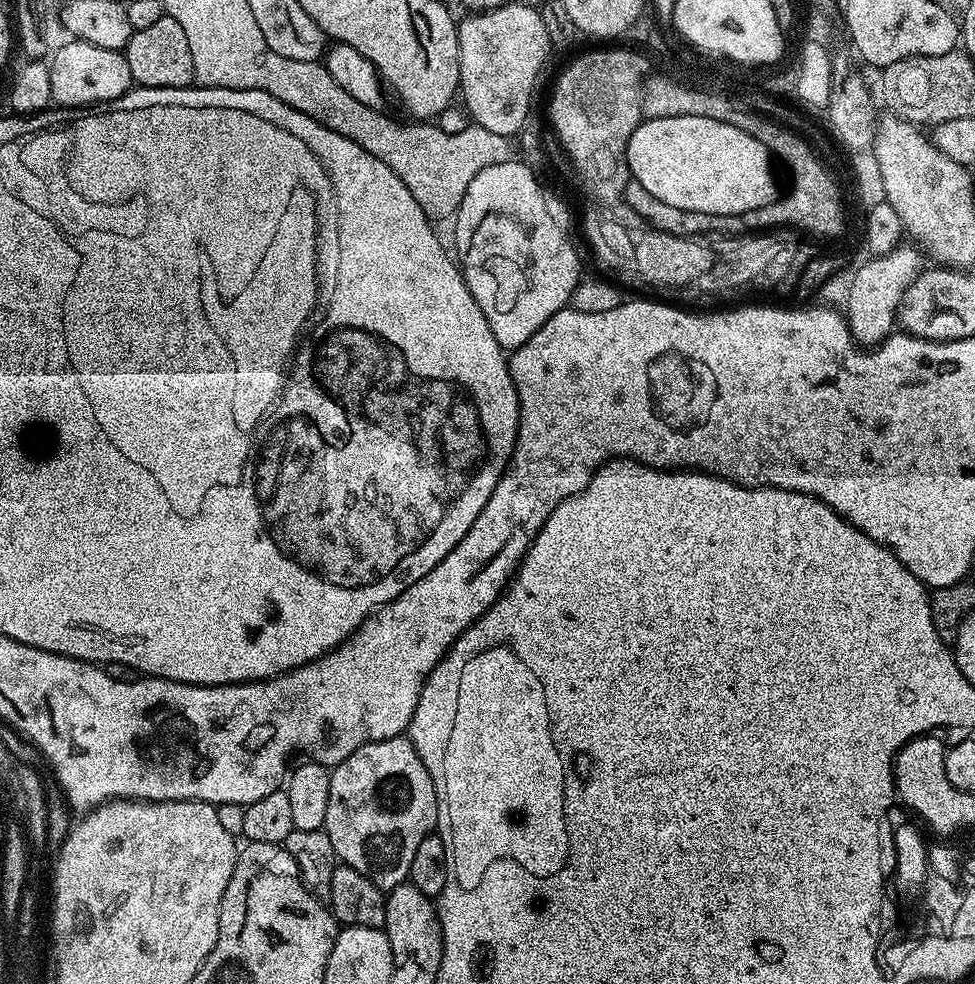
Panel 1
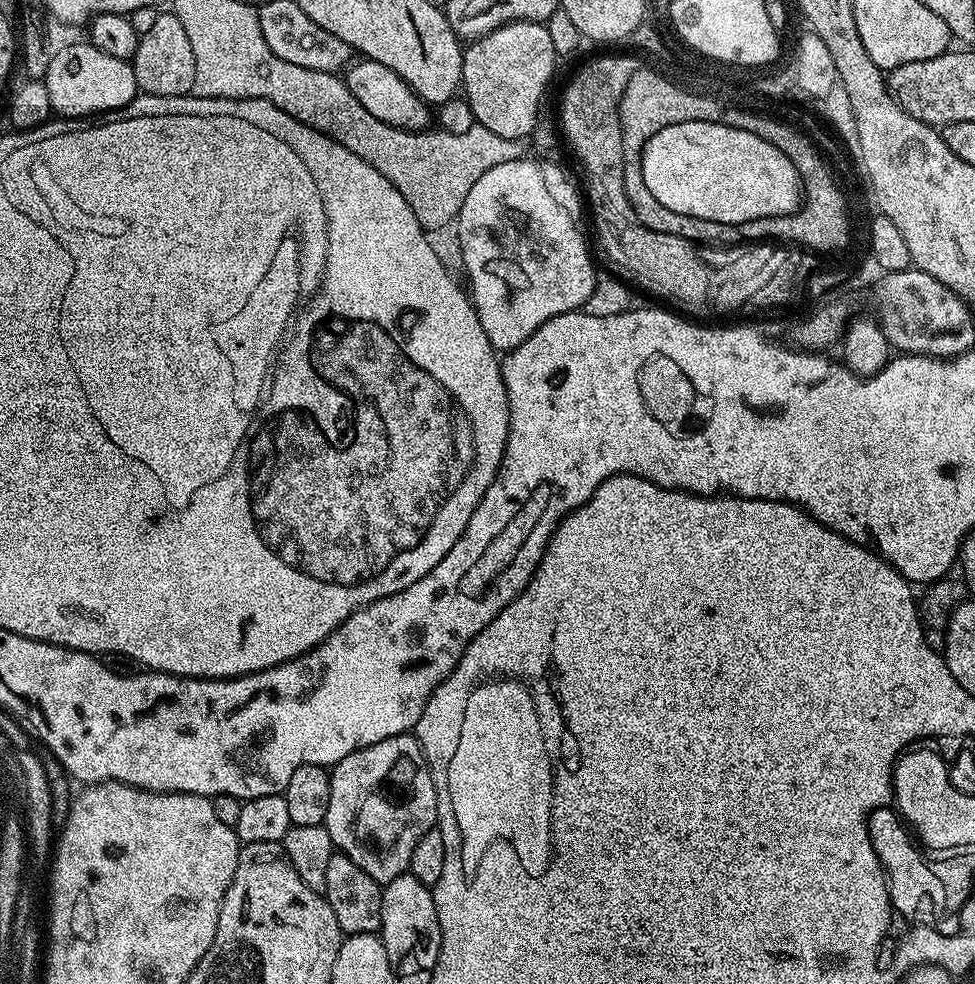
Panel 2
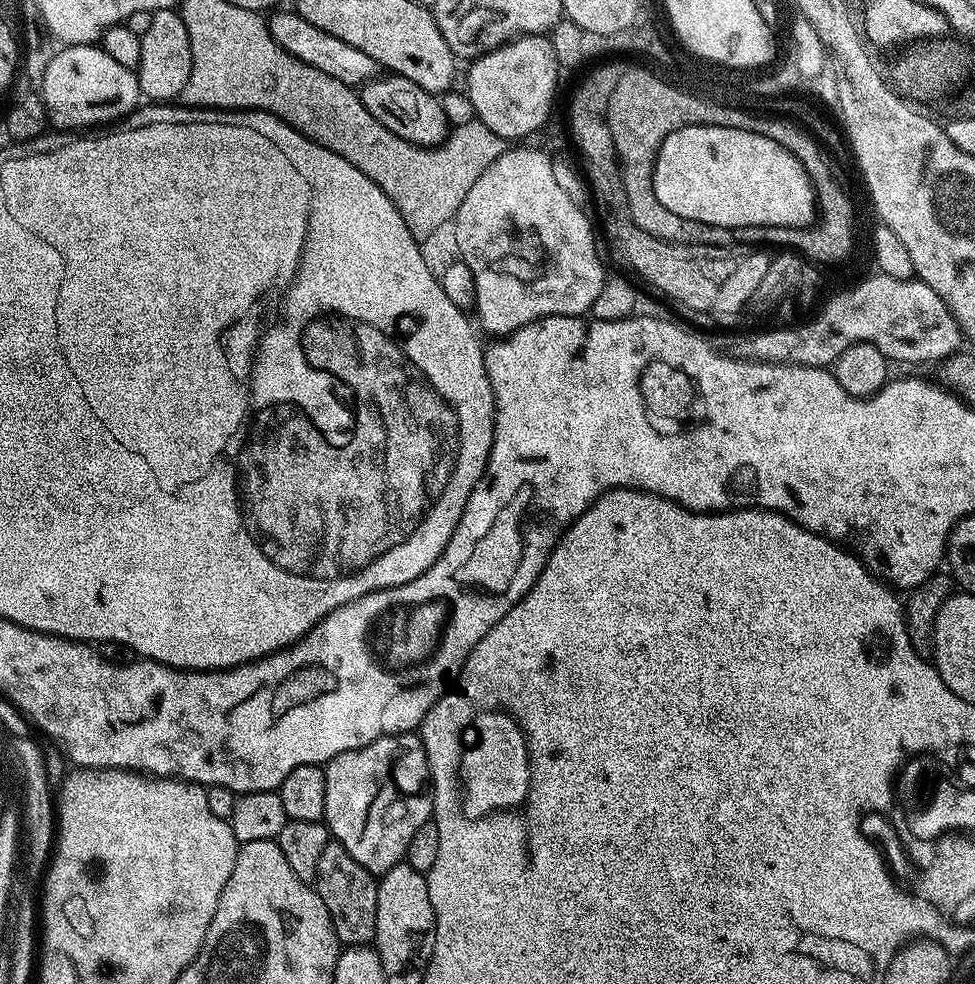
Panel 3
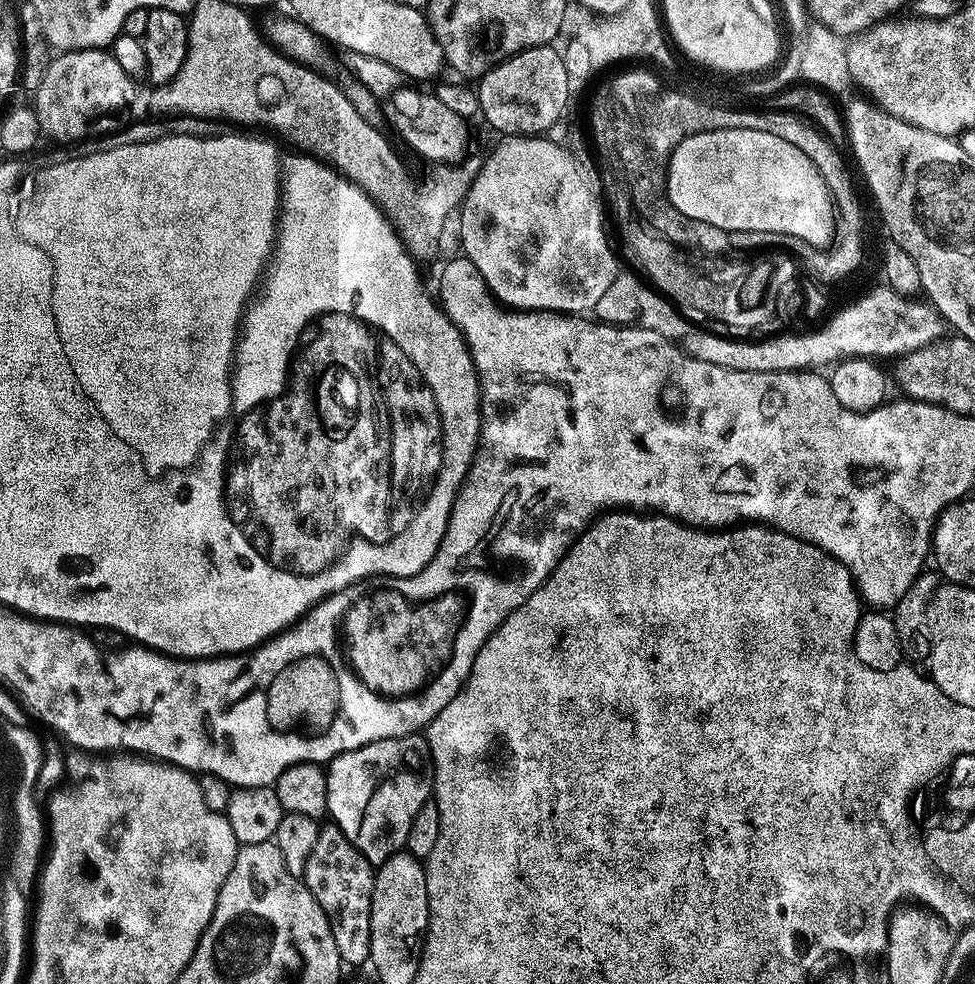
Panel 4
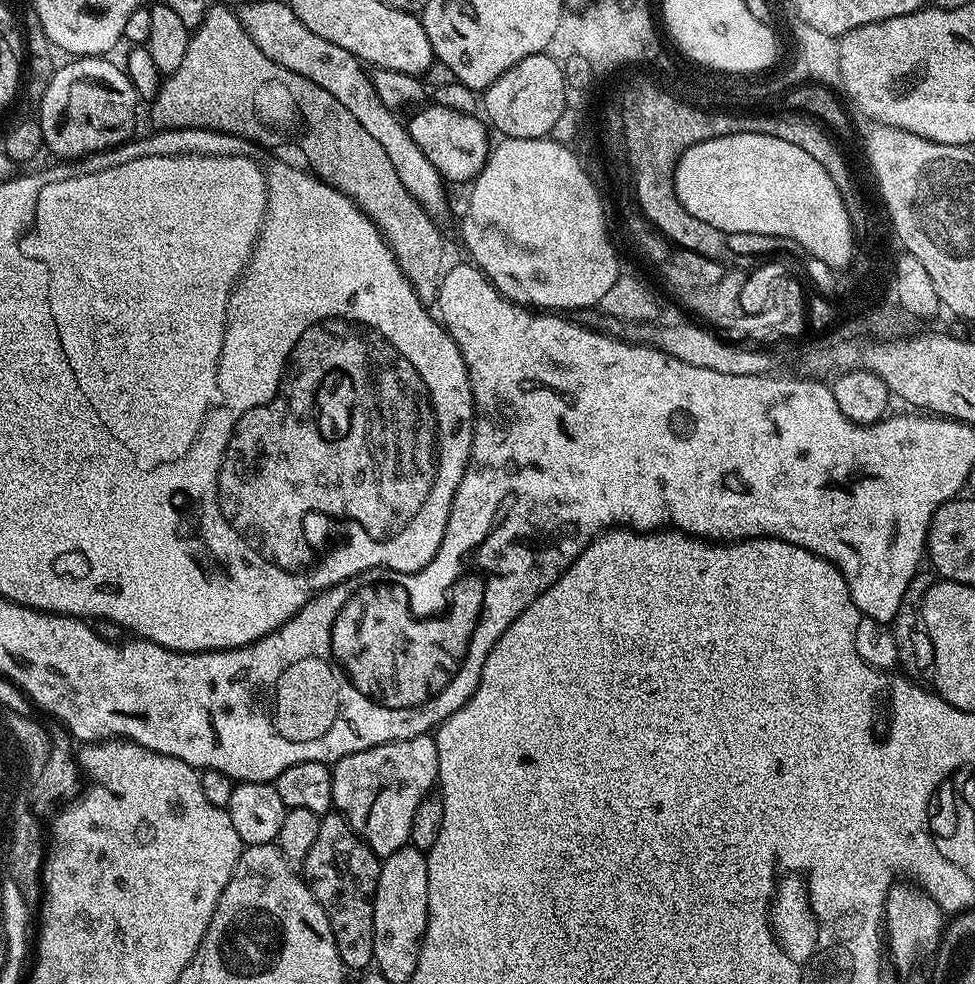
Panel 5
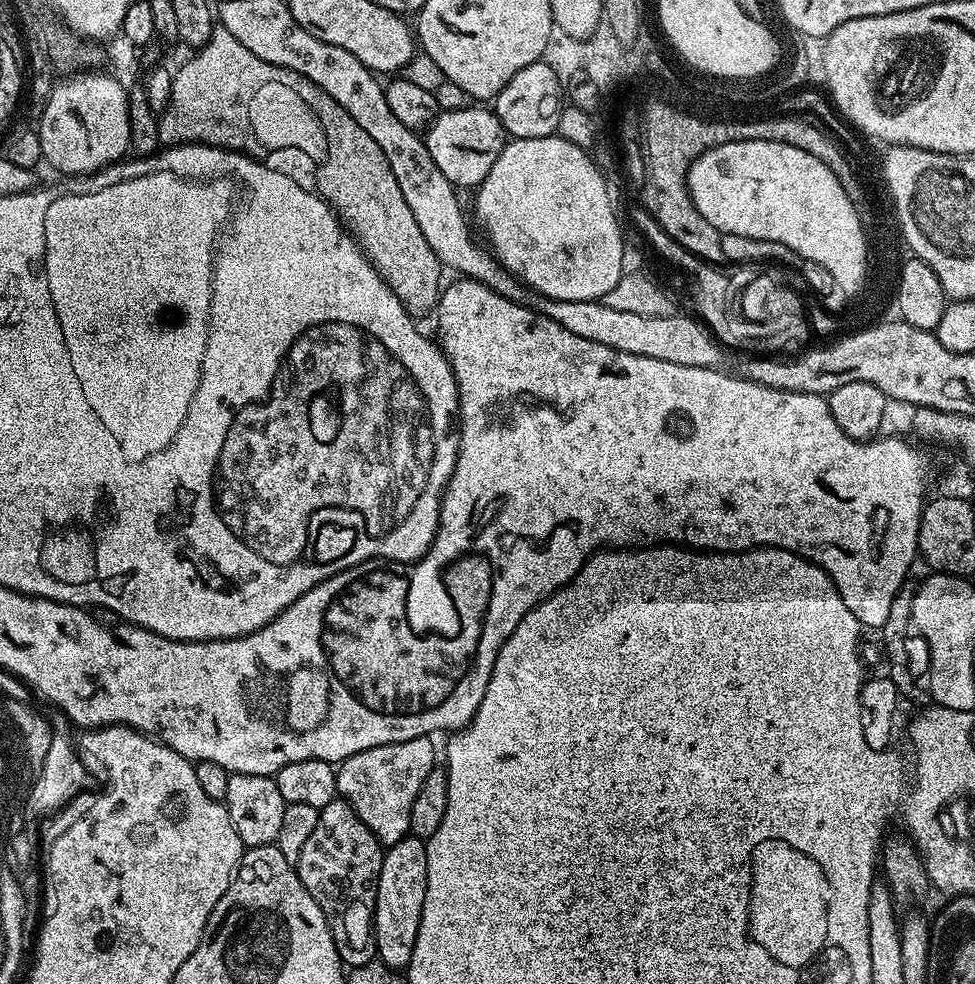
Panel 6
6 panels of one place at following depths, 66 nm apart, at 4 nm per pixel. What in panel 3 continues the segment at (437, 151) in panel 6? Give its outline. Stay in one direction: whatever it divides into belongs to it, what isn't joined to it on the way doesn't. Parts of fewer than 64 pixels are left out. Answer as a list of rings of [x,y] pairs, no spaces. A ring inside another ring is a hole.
[[[392,74],[387,78],[389,80],[369,80],[359,89],[358,95],[366,110],[370,110],[386,130],[398,134],[398,138],[406,138],[420,147],[439,147],[450,135],[450,125],[440,105],[441,97],[422,90],[422,86],[410,82],[405,76]]]

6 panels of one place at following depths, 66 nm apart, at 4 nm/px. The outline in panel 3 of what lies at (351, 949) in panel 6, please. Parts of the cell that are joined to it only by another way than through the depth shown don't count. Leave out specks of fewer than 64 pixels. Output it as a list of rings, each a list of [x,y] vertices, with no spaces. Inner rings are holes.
[[[330,842],[326,850],[322,850],[318,858],[318,870],[314,887],[317,894],[326,902],[326,910],[330,910],[332,921],[336,927],[336,937],[344,946],[368,946],[376,938],[376,911],[378,910],[378,880],[368,872],[341,844]]]

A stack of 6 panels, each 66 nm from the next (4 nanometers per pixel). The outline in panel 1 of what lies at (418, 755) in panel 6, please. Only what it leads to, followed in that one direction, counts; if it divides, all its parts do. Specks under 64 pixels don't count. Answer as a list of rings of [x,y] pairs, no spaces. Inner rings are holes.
[[[401,734],[389,740],[379,740],[373,744],[364,744],[350,758],[331,769],[330,802],[326,805],[324,833],[336,851],[336,859],[341,864],[358,870],[374,886],[382,890],[397,888],[408,880],[410,862],[414,862],[414,853],[422,838],[437,831],[438,798],[434,782],[407,735]]]

